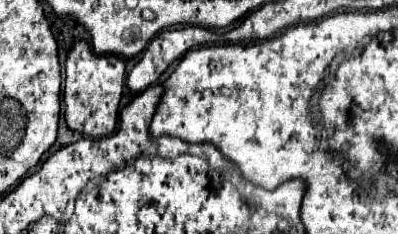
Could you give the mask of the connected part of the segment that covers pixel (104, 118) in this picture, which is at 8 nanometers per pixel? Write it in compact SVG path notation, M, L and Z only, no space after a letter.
M79 42L67 56L67 92L65 92L65 120L71 130L89 136L107 136L115 130L119 100L125 84L125 64L115 56L99 56Z

